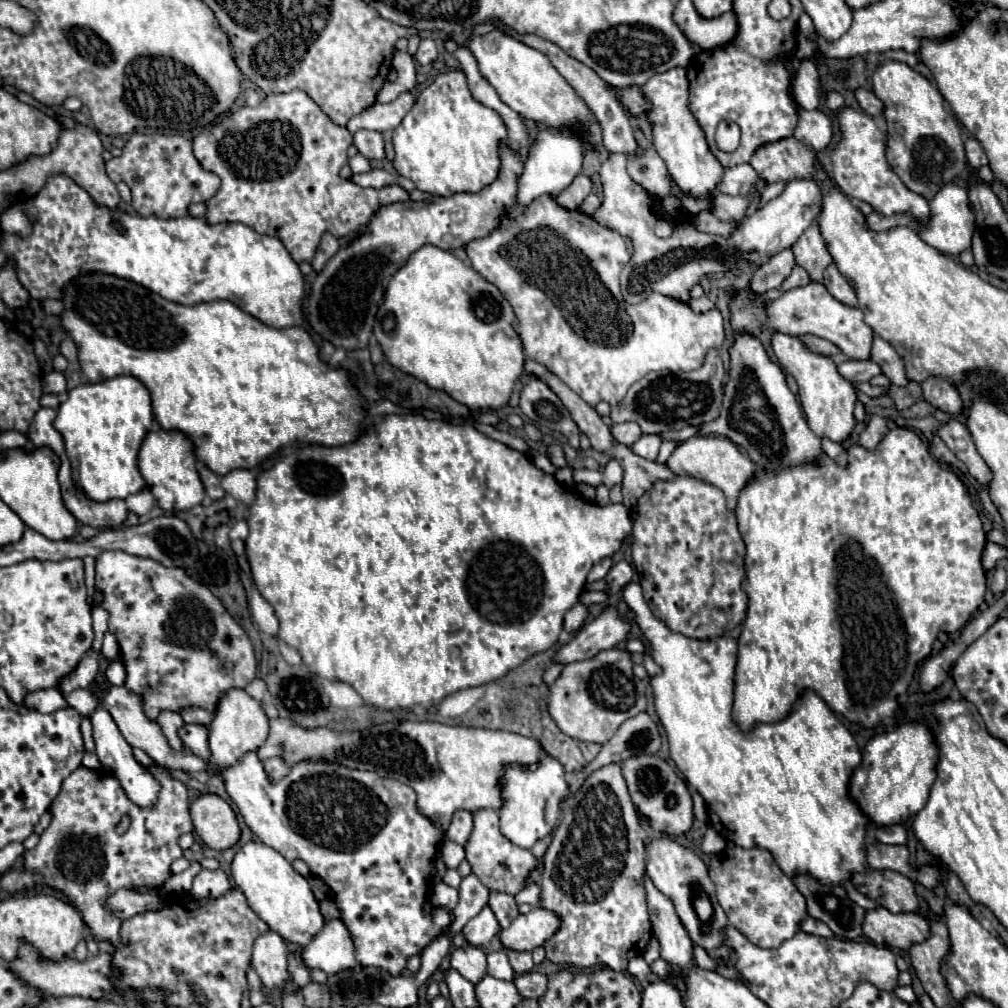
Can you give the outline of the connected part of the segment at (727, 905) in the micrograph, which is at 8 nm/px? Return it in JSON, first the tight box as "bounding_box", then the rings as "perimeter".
{"bounding_box":[709,846,807,948],"perimeter":[[[729,846],[723,850],[723,860],[721,860],[721,852],[711,858],[709,874],[711,874],[711,880],[715,884],[717,900],[729,918],[729,924],[735,926],[741,934],[745,934],[753,944],[763,946],[763,948],[777,948],[785,940],[793,938],[799,932],[799,924],[807,916],[805,898],[795,888],[793,880],[789,876],[785,876],[783,870],[775,864],[773,856],[767,850],[763,850],[763,848],[745,850],[739,846]]]}

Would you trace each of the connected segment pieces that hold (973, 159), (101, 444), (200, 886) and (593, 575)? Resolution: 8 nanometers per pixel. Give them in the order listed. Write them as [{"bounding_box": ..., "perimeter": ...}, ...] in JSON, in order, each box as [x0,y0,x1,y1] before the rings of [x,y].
[{"bounding_box":[965,138,987,170],"perimeter":[[[967,138],[967,140],[965,140],[965,152],[967,152],[967,162],[969,162],[971,168],[979,170],[981,166],[987,164],[985,150],[981,148],[981,144],[979,144],[975,138]]]},{"bounding_box":[53,376,153,502],"perimeter":[[[117,376],[99,384],[81,384],[69,390],[67,400],[57,410],[53,426],[63,436],[65,454],[73,468],[73,480],[77,486],[83,488],[85,496],[95,502],[107,502],[113,498],[125,500],[127,496],[137,494],[145,488],[145,480],[137,468],[137,452],[143,438],[153,426],[153,410],[149,390],[135,376]]]},{"bounding_box":[189,870,229,900],"perimeter":[[[201,870],[195,880],[193,880],[193,888],[189,890],[189,896],[195,900],[201,898],[217,898],[217,896],[225,896],[225,892],[229,892],[229,880],[225,876],[223,870]]]},{"bounding_box":[587,558,613,583],"perimeter":[[[605,558],[601,560],[599,564],[595,564],[587,576],[587,583],[592,583],[605,578],[607,572],[611,568],[611,564],[613,564],[611,558]]]}]

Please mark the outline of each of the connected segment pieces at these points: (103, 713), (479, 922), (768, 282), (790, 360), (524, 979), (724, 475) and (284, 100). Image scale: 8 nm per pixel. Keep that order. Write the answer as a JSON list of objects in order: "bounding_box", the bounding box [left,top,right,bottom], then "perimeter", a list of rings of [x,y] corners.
[{"bounding_box":[89,706,159,808],"perimeter":[[[97,706],[93,710],[93,714],[89,716],[91,724],[93,724],[93,740],[95,740],[95,752],[99,756],[99,762],[105,764],[107,768],[111,768],[115,772],[115,776],[119,778],[123,790],[127,792],[127,796],[141,808],[151,808],[155,802],[157,802],[157,794],[159,794],[159,782],[147,774],[143,770],[143,766],[133,758],[131,754],[131,746],[127,744],[127,740],[123,738],[123,734],[119,732],[117,724],[113,722],[111,714],[103,708],[103,706]]]},{"bounding_box":[463,906,499,946],"perimeter":[[[485,906],[473,920],[467,922],[467,926],[463,928],[463,936],[469,944],[473,946],[487,946],[491,942],[491,938],[499,932],[499,924],[495,914],[491,912],[489,906]]]},{"bounding_box":[753,250,795,292],"perimeter":[[[783,250],[777,256],[773,256],[767,264],[763,264],[759,268],[759,280],[755,282],[755,290],[753,292],[767,292],[771,288],[781,286],[781,282],[791,274],[795,266],[795,258],[791,254],[791,250]]]},{"bounding_box":[771,332,857,444],"perimeter":[[[773,332],[771,348],[773,348],[781,368],[785,368],[795,378],[795,382],[799,386],[799,400],[805,410],[809,428],[819,438],[827,436],[829,440],[839,442],[839,444],[849,440],[853,426],[855,426],[853,406],[855,406],[857,394],[855,394],[853,384],[837,372],[837,364],[831,358],[825,358],[817,352],[807,350],[807,346],[799,340],[799,336],[793,336],[793,334]]]},{"bounding_box":[513,972,547,998],"perimeter":[[[539,972],[517,974],[513,978],[513,984],[515,984],[517,992],[521,992],[521,996],[525,996],[525,998],[539,998],[539,996],[543,996],[543,992],[547,988],[547,976],[539,974]]]},{"bounding_box":[665,434,757,510],"perimeter":[[[707,434],[707,436],[691,436],[691,438],[683,440],[673,450],[673,454],[665,462],[665,466],[673,474],[693,476],[693,478],[705,480],[705,482],[721,488],[723,494],[725,494],[725,498],[727,498],[727,508],[729,510],[735,508],[737,496],[739,496],[741,488],[753,478],[753,472],[757,470],[757,466],[747,456],[743,456],[729,438],[725,438],[725,436],[713,436],[713,434]]]},{"bounding_box":[193,90,409,264],"perimeter":[[[301,90],[263,96],[259,106],[241,106],[229,114],[215,120],[209,124],[209,128],[203,128],[193,138],[193,154],[199,164],[221,178],[219,192],[207,202],[209,212],[205,218],[211,224],[241,222],[259,234],[275,236],[289,250],[291,258],[301,264],[313,260],[319,240],[325,232],[341,238],[365,226],[377,208],[409,200],[409,194],[397,184],[375,190],[361,188],[355,182],[339,176],[341,166],[347,164],[347,148],[351,146],[353,136],[345,126],[333,124],[329,116],[325,116],[325,112]]]}]

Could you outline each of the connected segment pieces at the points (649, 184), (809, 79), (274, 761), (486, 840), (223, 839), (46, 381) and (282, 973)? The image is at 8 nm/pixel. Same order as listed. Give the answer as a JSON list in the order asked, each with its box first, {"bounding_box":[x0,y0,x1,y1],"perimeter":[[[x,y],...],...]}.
[{"bounding_box":[627,128,671,198],"perimeter":[[[635,128],[635,140],[641,146],[643,154],[633,156],[627,164],[629,176],[641,184],[651,196],[665,198],[671,194],[671,182],[669,182],[669,172],[661,156],[655,152],[653,142],[641,132],[641,128]]]},{"bounding_box":[793,60,821,111],"perimeter":[[[803,60],[797,70],[793,94],[795,94],[795,102],[804,110],[810,111],[817,108],[819,96],[821,96],[821,86],[819,86],[817,68],[809,60]]]},{"bounding_box":[263,758,289,784],"perimeter":[[[269,758],[269,760],[265,760],[263,766],[265,766],[265,772],[273,784],[289,774],[289,766],[281,758]]]},{"bounding_box":[465,808,537,894],"perimeter":[[[481,808],[473,812],[473,832],[465,844],[465,854],[473,868],[473,874],[479,872],[477,876],[489,890],[505,894],[517,894],[521,888],[525,888],[525,878],[537,866],[537,860],[529,850],[511,844],[499,832],[499,814],[493,808]]]},{"bounding_box":[189,794,239,850],"perimeter":[[[199,794],[189,804],[193,828],[213,850],[227,850],[239,840],[239,824],[231,806],[217,794]]]},{"bounding_box":[43,372,67,396],"perimeter":[[[49,372],[43,376],[43,394],[57,394],[63,396],[67,392],[65,388],[65,376],[61,372]]]},{"bounding_box":[251,930,289,990],"perimeter":[[[267,930],[265,934],[257,936],[253,944],[251,964],[257,970],[261,982],[273,990],[281,990],[289,978],[287,972],[287,946],[283,938]]]}]

